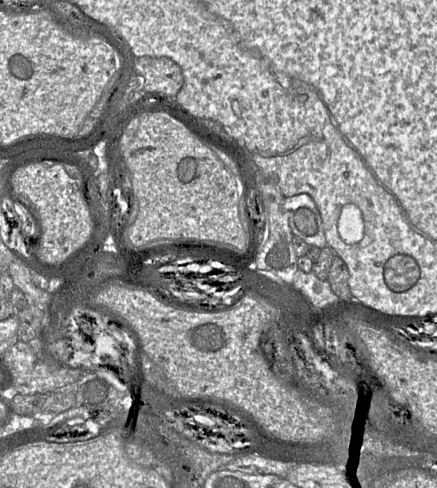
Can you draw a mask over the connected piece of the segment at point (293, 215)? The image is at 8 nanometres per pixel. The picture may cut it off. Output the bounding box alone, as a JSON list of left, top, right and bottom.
[283,193,327,248]

